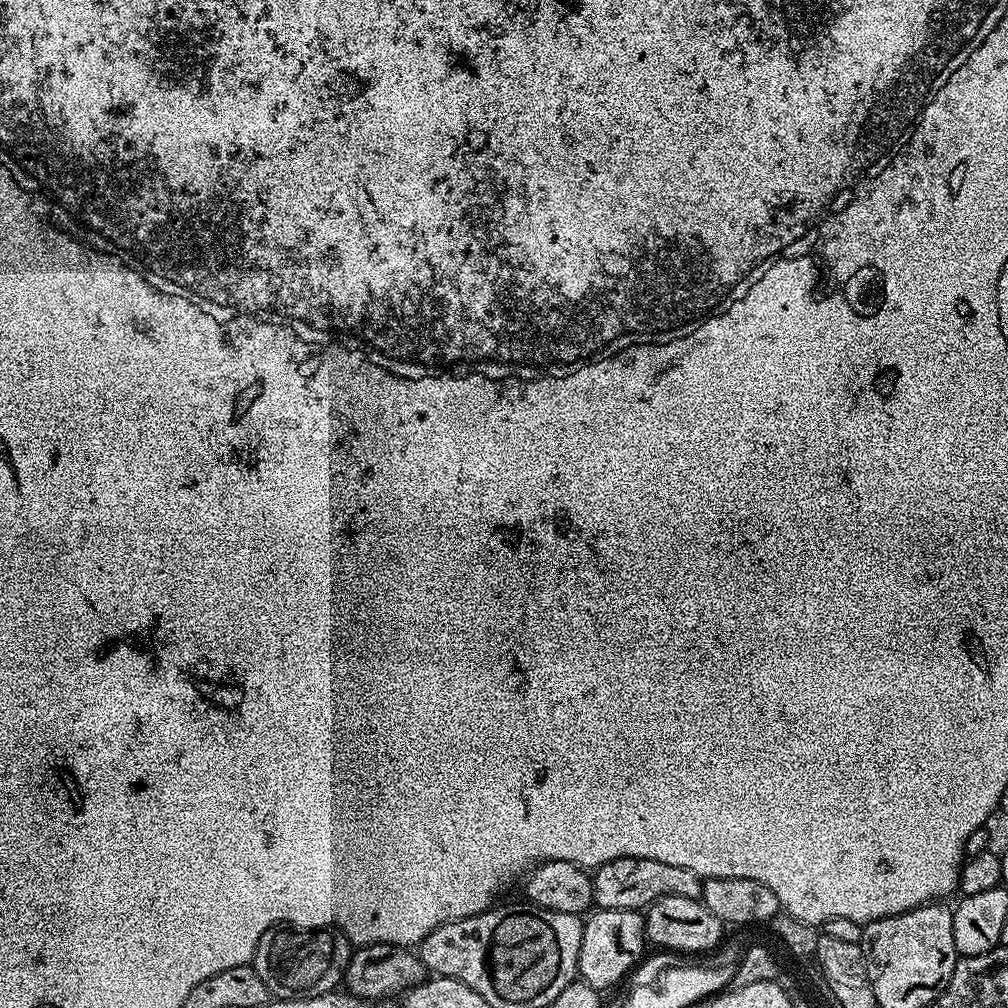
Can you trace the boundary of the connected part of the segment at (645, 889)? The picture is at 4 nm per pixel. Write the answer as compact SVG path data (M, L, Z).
M618 858L595 869L592 876L592 899L597 909L647 910L656 900L667 896L701 899L704 894L704 880L686 866L669 866L666 862L654 862L654 858Z

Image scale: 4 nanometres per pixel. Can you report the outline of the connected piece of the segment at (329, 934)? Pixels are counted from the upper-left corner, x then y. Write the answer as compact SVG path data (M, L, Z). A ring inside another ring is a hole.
M287 922L266 930L256 947L251 967L266 982L269 997L278 1000L314 998L318 994L337 991L341 987L348 959L354 951L347 936L331 927L293 928Z

